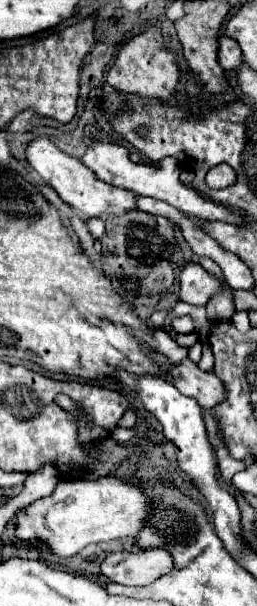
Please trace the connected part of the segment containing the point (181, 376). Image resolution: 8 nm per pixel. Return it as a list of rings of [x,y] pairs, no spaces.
[[[184,359],[180,365],[172,367],[168,377],[182,395],[196,399],[202,409],[212,409],[226,397],[224,383],[214,373],[200,371],[190,359]]]

